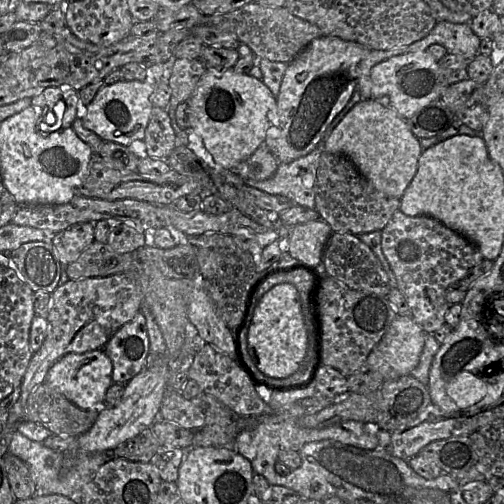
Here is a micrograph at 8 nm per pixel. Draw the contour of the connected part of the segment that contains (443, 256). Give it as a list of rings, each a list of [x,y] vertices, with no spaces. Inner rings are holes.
[[[397,210],[381,232],[382,232],[382,250],[393,272],[395,273],[398,289],[404,294],[407,300],[411,312],[411,317],[426,333],[434,333],[437,329],[442,327],[444,324],[446,324],[446,314],[450,307],[450,304],[446,300],[446,293],[448,289],[452,285],[455,285],[463,277],[465,277],[473,267],[475,267],[480,262],[482,262],[482,260],[484,259],[483,255],[479,251],[476,244],[471,242],[465,236],[455,232],[454,230],[448,228],[447,226],[445,226],[444,224],[442,224],[441,222],[430,216],[425,216],[425,215],[407,216],[401,211]]]

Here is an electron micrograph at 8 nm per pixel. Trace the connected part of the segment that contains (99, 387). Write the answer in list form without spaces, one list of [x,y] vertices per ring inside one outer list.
[[[103,350],[69,353],[49,369],[46,383],[82,410],[99,409],[106,391],[113,384],[112,370],[112,362]]]

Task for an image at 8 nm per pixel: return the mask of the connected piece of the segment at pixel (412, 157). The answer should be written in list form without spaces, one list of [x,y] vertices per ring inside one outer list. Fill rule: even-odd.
[[[362,99],[326,138],[324,151],[345,155],[376,190],[400,199],[417,172],[423,149],[407,120],[393,108],[375,99]]]

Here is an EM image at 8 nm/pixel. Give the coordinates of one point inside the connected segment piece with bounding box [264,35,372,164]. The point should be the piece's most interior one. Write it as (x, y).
(318, 83)

